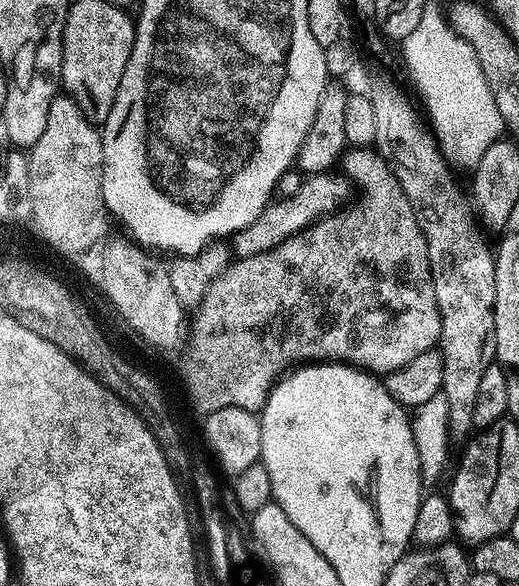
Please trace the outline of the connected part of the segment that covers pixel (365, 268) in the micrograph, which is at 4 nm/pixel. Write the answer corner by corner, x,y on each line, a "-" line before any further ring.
352,147
342,157
343,176
360,192
360,198
349,209
341,208
325,217
313,222
300,233
288,237
278,247
270,251
252,253
249,257
233,260
228,268
221,271
210,283
200,304
195,306
192,317
195,320
195,337
192,339
191,357
187,363
188,385
193,393
198,395
194,401
195,408
201,414
207,415
218,411
222,407
242,407
246,411
259,414
272,394
272,388
281,377
285,376
293,367
303,366
305,363
343,363
355,365
366,373
373,375
387,375
398,371
398,367
406,367
410,359
418,359
422,351
437,348
440,339
440,312
438,303
434,299
432,286
432,272
428,262
428,244
420,230
416,212
412,210
410,199
406,199
406,191
402,191
400,180
396,177
395,168
383,152
372,147

